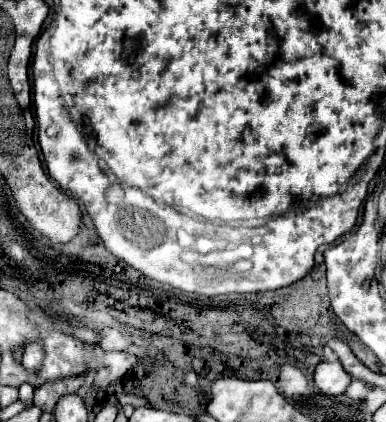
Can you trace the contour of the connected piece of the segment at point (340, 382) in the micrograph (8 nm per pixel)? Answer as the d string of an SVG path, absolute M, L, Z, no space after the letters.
M320 362L314 370L314 386L326 396L338 396L352 382L348 372L340 368L340 362Z

